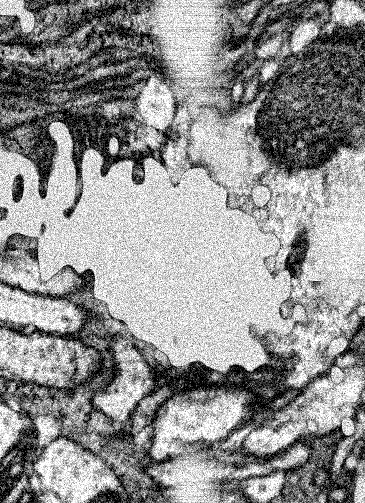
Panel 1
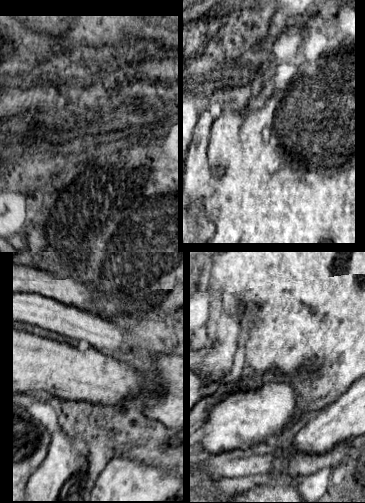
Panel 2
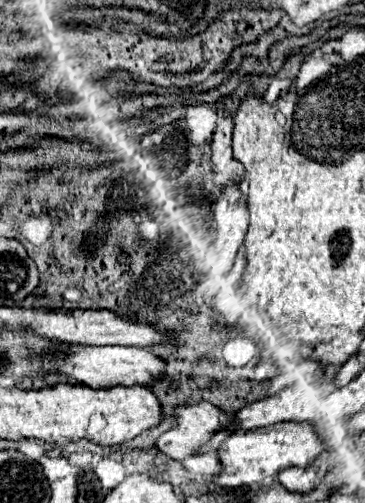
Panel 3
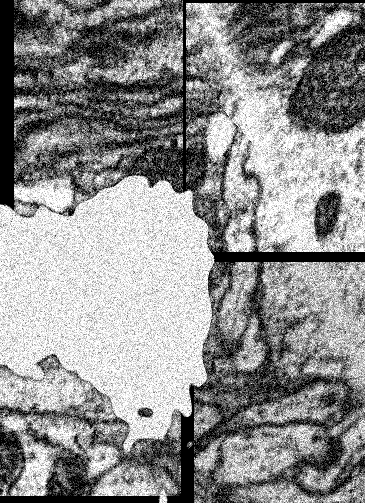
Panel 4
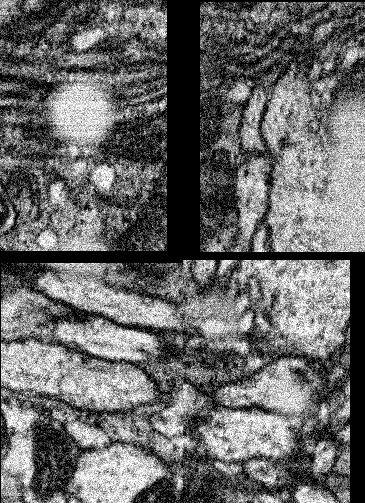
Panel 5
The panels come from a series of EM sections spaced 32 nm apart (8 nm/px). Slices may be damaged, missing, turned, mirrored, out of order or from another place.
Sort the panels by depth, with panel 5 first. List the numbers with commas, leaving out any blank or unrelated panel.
5, 3, 4, 1, 2

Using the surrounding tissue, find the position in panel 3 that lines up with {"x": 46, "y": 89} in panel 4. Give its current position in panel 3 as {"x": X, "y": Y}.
{"x": 27, "y": 116}

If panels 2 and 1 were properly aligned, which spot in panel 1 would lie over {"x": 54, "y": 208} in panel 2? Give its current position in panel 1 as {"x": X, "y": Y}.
{"x": 32, "y": 153}

